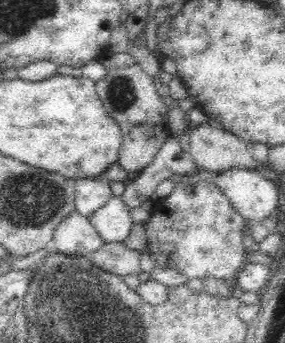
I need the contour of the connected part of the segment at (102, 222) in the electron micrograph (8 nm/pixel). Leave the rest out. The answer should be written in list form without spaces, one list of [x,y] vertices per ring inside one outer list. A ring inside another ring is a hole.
[[[115,196],[110,197],[88,219],[105,243],[123,242],[130,235],[130,229],[134,225],[130,208],[122,202],[121,197]]]

